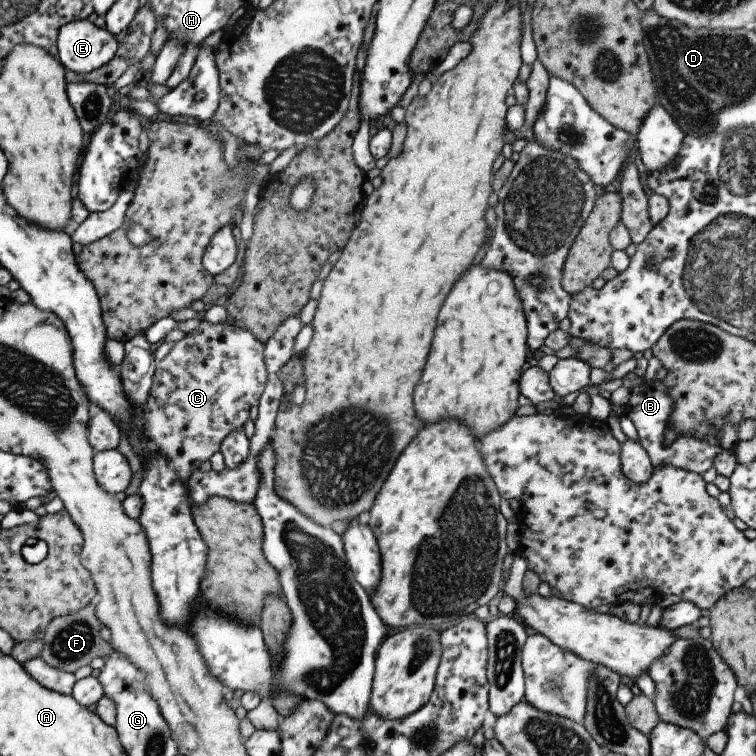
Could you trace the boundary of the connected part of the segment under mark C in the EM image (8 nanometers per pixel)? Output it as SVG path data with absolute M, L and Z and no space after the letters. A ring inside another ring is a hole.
M200 317L200 325L198 328L192 330L192 332L186 333L184 338L176 341L170 352L168 352L162 360L156 362L151 391L142 408L142 416L145 421L145 434L147 435L146 438L152 442L152 447L159 451L156 453L163 454L164 457L170 458L172 468L177 472L179 479L183 483L186 483L192 474L200 468L202 462L209 460L214 452L220 451L222 441L232 431L242 431L244 429L244 424L249 420L250 408L259 403L259 398L262 396L267 383L267 368L264 351L265 344L262 344L262 342L260 342L248 329L228 324L227 320L218 324L210 324L206 319Z

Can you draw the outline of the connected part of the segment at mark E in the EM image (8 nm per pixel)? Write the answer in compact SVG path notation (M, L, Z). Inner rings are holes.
M88 19L66 23L60 27L57 59L77 75L85 75L108 64L119 47L114 33L99 28Z

